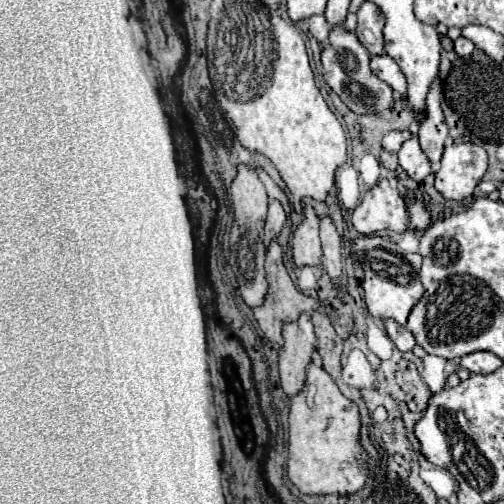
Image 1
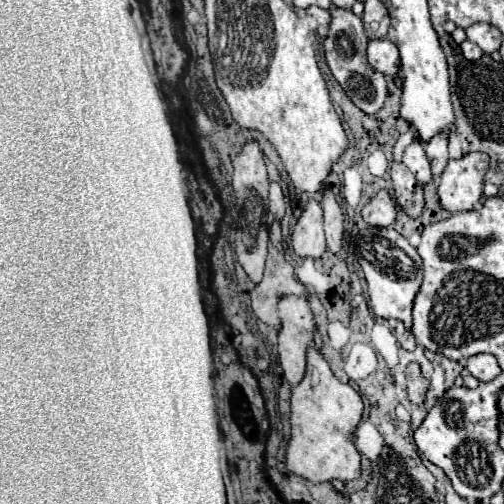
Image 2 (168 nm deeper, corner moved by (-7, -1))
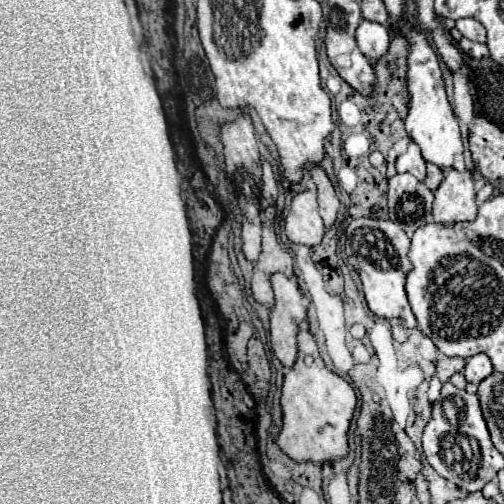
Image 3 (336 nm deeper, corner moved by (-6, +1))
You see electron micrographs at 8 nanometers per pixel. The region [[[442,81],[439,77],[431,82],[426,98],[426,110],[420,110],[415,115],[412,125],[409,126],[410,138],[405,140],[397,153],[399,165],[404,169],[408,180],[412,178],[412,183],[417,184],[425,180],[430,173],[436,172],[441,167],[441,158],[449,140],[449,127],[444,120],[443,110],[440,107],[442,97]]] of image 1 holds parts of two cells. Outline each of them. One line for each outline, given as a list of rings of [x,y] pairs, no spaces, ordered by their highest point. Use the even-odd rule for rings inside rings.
[[[439,77],[431,82],[426,98],[426,118],[418,131],[420,148],[431,162],[432,171],[441,167],[441,158],[449,140],[449,127],[444,120],[443,110],[440,107],[442,97],[442,81]]]
[[[420,110],[415,115],[412,125],[409,126],[410,138],[405,140],[397,153],[399,165],[404,169],[408,180],[412,178],[412,183],[417,184],[425,180],[430,173],[431,162],[420,148],[418,131],[423,120],[426,118],[426,110]]]

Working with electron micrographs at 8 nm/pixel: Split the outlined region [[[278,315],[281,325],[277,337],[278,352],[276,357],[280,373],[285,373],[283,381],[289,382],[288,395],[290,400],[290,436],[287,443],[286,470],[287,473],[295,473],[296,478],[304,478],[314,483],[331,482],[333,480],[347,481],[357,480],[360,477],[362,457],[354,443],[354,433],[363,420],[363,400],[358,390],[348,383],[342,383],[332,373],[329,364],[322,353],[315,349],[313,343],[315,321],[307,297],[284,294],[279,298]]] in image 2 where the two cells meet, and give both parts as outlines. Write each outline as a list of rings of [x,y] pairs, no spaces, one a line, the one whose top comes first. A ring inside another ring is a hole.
[[[284,294],[279,298],[278,302],[278,315],[280,317],[281,325],[279,335],[277,337],[277,347],[275,352],[278,352],[276,357],[277,365],[279,366],[280,373],[285,373],[283,381],[289,382],[289,387],[298,385],[299,381],[303,379],[306,370],[306,351],[308,346],[313,343],[315,332],[315,321],[307,297],[294,296]]]
[[[314,345],[306,351],[306,370],[298,385],[289,387],[290,436],[286,470],[314,483],[357,480],[362,457],[354,443],[354,433],[363,420],[363,400],[358,390],[342,383],[332,373],[322,353]]]

